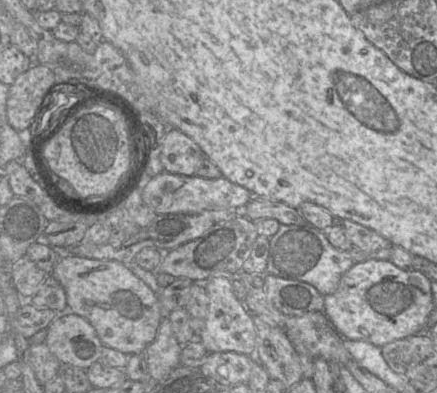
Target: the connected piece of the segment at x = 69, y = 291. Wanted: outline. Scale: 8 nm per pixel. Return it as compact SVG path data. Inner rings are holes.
M65 253L51 275L62 285L67 305L95 329L104 346L138 354L154 340L164 315L158 296L123 263Z

